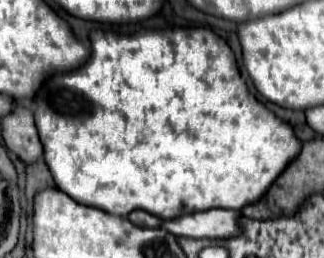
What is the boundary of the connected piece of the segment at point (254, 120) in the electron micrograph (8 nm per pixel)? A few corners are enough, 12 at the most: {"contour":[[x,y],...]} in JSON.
{"contour":[[207,27],[93,29],[33,97],[57,189],[159,219],[299,147]]}

